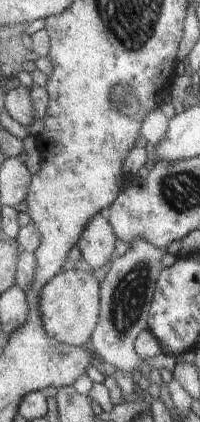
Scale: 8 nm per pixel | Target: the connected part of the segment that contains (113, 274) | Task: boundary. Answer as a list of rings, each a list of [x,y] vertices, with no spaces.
[[[142,239],[132,241],[129,249],[121,257],[113,259],[101,286],[99,324],[96,325],[89,343],[91,351],[104,360],[109,370],[116,369],[134,374],[135,370],[144,372],[156,367],[166,368],[172,372],[177,365],[176,356],[162,353],[156,357],[142,358],[134,350],[134,342],[140,336],[140,332],[149,330],[151,304],[155,301],[155,292],[163,272],[162,258],[166,253],[166,249],[158,248]]]

